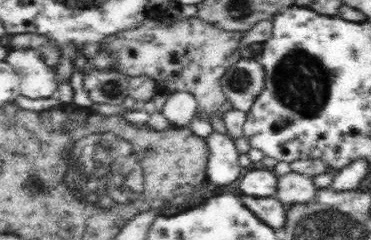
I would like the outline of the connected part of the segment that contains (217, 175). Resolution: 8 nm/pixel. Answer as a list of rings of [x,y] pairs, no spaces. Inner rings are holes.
[[[213,130],[203,138],[208,148],[208,178],[211,184],[235,184],[242,176],[235,139],[226,132]]]

